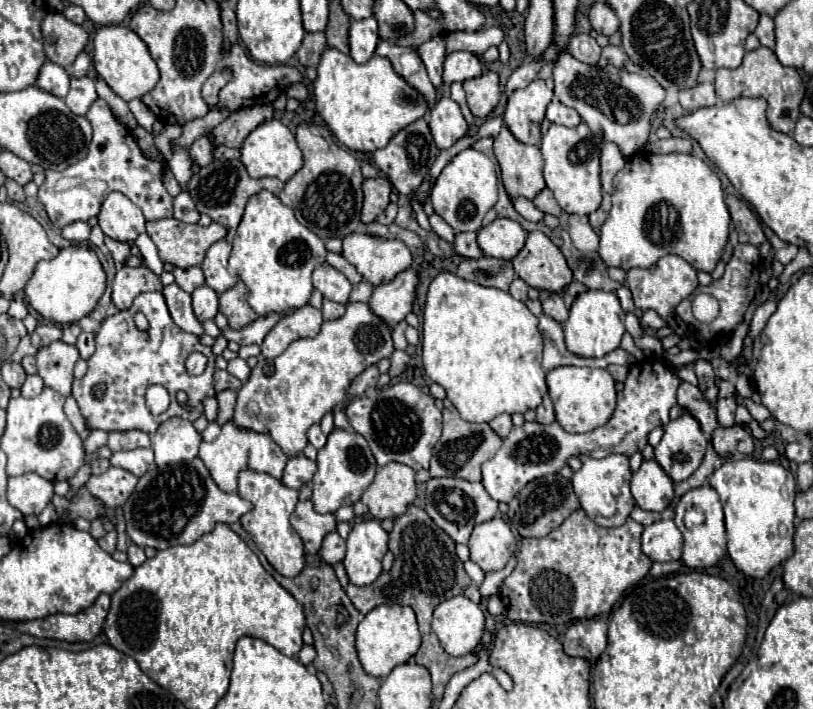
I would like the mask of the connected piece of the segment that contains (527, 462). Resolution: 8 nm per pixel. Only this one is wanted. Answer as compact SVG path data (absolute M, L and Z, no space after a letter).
M646 357L636 363L628 371L628 379L624 383L624 391L618 393L618 405L610 417L610 421L590 433L570 435L558 423L540 425L540 423L524 423L522 427L514 427L510 435L502 441L498 453L482 465L482 485L488 495L496 501L510 503L526 483L548 475L558 473L568 465L570 457L594 457L602 459L610 453L620 453L630 457L636 451L642 451L648 441L646 435L658 427L668 423L668 413L676 405L676 391L682 379L678 371L690 365L670 365L658 357Z

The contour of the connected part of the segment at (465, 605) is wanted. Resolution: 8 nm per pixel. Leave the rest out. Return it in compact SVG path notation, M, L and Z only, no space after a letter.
M458 595L434 609L432 629L448 655L462 657L478 647L484 633L484 613L480 605Z

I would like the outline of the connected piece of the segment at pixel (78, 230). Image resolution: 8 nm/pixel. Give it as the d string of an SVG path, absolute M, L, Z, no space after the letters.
M82 221L70 223L62 229L62 237L72 239L72 241L86 241L88 235L90 235L90 227L88 227L88 223L82 223Z

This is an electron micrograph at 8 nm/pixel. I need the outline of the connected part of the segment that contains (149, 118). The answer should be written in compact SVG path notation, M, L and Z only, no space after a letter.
M132 99L132 101L128 103L128 107L130 107L130 111L134 113L138 125L142 125L146 131L152 131L152 125L154 125L154 121L156 121L156 117L152 115L152 111L150 111L140 99Z

